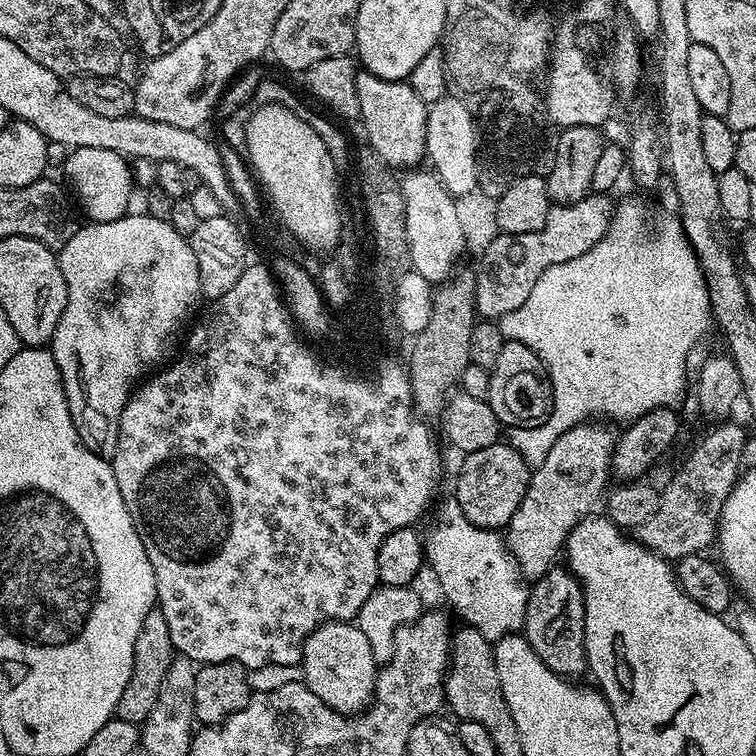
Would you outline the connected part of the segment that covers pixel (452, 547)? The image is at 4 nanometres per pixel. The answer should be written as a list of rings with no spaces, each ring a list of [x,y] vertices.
[[[454,496],[441,506],[437,524],[426,538],[425,559],[432,568],[447,600],[464,616],[464,622],[478,630],[488,641],[495,644],[501,638],[519,633],[525,622],[529,587],[520,577],[516,560],[509,551],[505,539],[495,530],[478,527],[466,518]]]

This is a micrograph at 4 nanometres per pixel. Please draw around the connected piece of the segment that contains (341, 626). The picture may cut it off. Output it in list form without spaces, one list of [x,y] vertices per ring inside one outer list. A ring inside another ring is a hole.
[[[327,620],[325,624],[319,624],[304,640],[304,653],[300,656],[300,664],[304,670],[303,684],[322,698],[334,711],[343,716],[356,716],[369,707],[372,697],[376,695],[376,673],[378,665],[374,654],[370,651],[370,641],[366,634],[354,622],[347,620]]]

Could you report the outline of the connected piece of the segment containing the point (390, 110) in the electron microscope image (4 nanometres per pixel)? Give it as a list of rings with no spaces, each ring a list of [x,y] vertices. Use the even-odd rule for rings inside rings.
[[[363,70],[356,73],[358,102],[360,103],[359,123],[364,123],[368,144],[373,153],[380,157],[393,170],[412,170],[426,156],[426,122],[429,105],[414,94],[414,90],[403,80],[378,78]]]

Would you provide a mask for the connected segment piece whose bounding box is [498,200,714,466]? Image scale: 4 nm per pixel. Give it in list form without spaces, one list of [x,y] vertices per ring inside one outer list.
[[[624,200],[615,205],[607,236],[586,254],[547,268],[534,282],[526,302],[501,316],[498,323],[505,340],[522,342],[538,354],[552,383],[552,413],[548,421],[533,428],[513,428],[506,436],[514,451],[535,466],[546,462],[550,446],[575,424],[593,418],[631,422],[655,408],[679,405],[688,384],[688,355],[707,334],[708,327],[713,327],[714,313],[704,271],[684,237],[679,219],[675,215],[664,216],[648,229],[648,212],[643,202]]]

